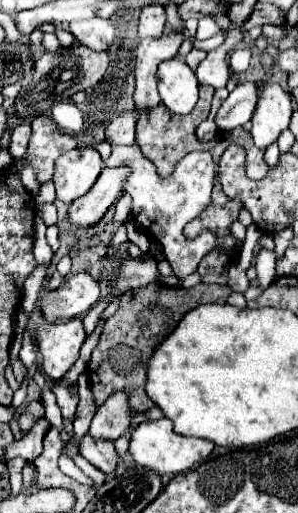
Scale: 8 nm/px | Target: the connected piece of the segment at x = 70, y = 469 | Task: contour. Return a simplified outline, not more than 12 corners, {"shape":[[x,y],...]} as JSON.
{"shape":[[65,447],[59,469],[79,483],[94,486],[87,475],[67,457]]}

